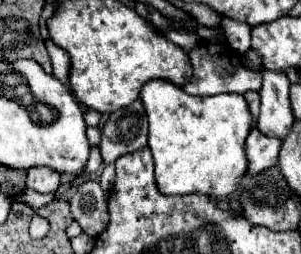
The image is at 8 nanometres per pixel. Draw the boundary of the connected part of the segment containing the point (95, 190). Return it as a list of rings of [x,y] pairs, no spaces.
[[[86,181],[70,199],[70,211],[84,233],[100,235],[108,223],[108,197],[98,183]]]

